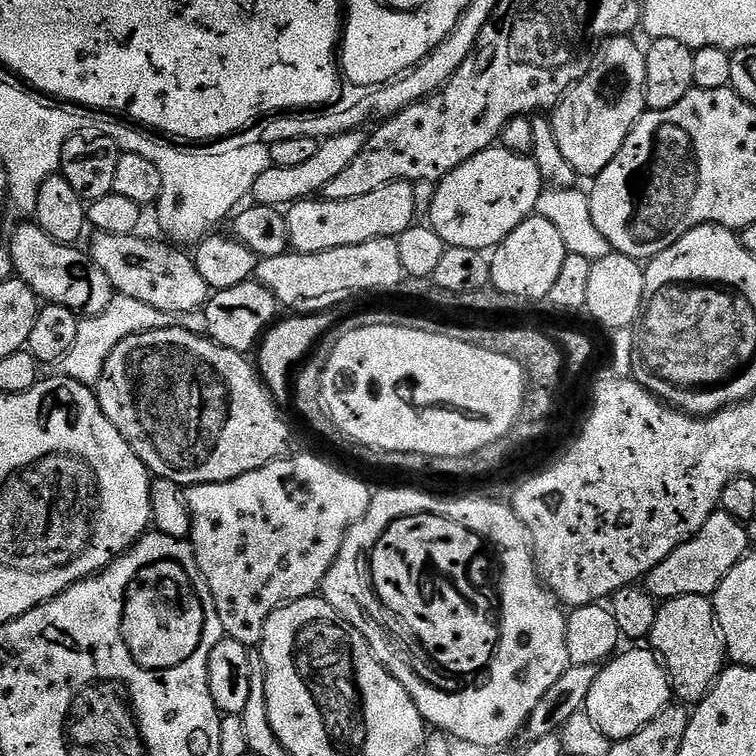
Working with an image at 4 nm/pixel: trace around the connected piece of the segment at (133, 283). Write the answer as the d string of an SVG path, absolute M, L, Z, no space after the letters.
M96 232L93 235L90 255L92 261L110 278L113 289L119 295L138 298L147 302L154 310L167 312L198 312L208 303L210 289L208 283L198 274L195 259L187 251L159 244L156 240L143 240L140 234L123 236Z

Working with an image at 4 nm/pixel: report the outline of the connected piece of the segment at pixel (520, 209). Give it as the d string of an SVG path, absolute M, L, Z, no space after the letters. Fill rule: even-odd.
M493 146L482 154L474 154L470 162L462 162L462 166L438 181L427 219L445 246L487 253L497 248L520 223L535 213L536 203L545 187L544 179L538 174L538 166L531 155L519 156L505 148Z

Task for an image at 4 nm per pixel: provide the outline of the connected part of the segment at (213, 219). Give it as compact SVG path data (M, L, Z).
M125 124L121 128L108 128L108 136L119 144L121 152L142 154L142 158L150 158L150 162L158 166L158 171L162 173L162 194L154 205L154 211L160 219L161 230L180 246L195 245L215 229L212 228L215 224L222 223L224 219L227 221L251 197L254 182L258 182L260 175L266 174L266 170L273 167L267 144L229 146L226 150L217 152L199 146L177 146L172 142L158 140L148 132L134 130Z

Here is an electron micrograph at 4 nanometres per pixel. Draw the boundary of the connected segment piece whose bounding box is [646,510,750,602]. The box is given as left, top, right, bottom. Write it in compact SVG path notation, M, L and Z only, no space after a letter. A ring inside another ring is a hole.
M717 510L694 535L683 544L679 544L672 553L646 577L648 593L663 602L682 598L683 596L711 597L716 587L734 570L734 566L750 550L748 532L741 521L736 520L728 512Z

